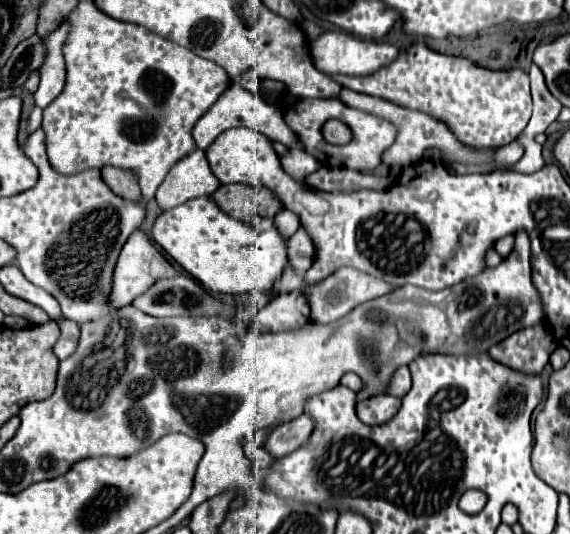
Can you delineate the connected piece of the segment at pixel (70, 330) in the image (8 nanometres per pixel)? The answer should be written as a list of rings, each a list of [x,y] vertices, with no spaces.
[[[62,319],[62,321],[58,321],[58,325],[60,325],[62,335],[60,335],[58,343],[54,345],[54,353],[56,353],[58,359],[66,359],[78,347],[78,341],[80,341],[80,325],[76,321],[70,321],[70,319]]]

